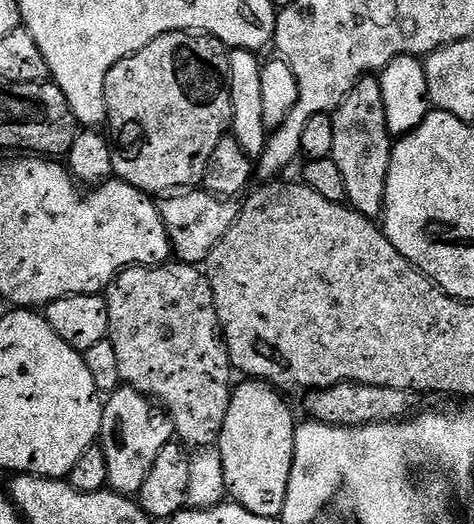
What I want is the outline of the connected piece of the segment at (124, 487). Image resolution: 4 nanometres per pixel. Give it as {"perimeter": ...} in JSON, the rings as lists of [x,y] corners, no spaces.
{"perimeter":[[[121,387],[103,402],[104,414],[98,438],[98,448],[106,455],[107,488],[113,493],[125,495],[139,494],[154,459],[174,440],[172,420],[168,414],[152,400],[142,395],[137,389]]]}

